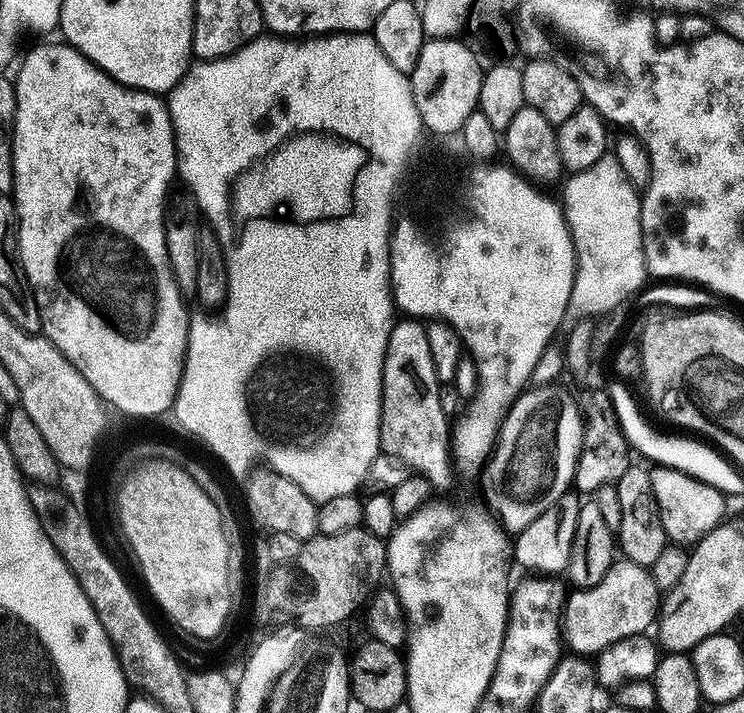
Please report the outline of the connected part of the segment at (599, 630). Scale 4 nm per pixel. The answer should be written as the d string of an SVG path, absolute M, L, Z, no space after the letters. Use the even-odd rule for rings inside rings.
M627 562L613 563L611 570L598 582L598 586L587 589L584 596L579 600L578 597L569 595L564 606L564 615L562 617L562 636L572 648L600 648L599 650L608 650L613 645L628 642L631 636L636 636L639 632L644 632L648 627L653 627L657 619L658 611L656 607L662 604L662 594L656 589L656 584L652 580L652 573L649 569L638 567L636 564Z

